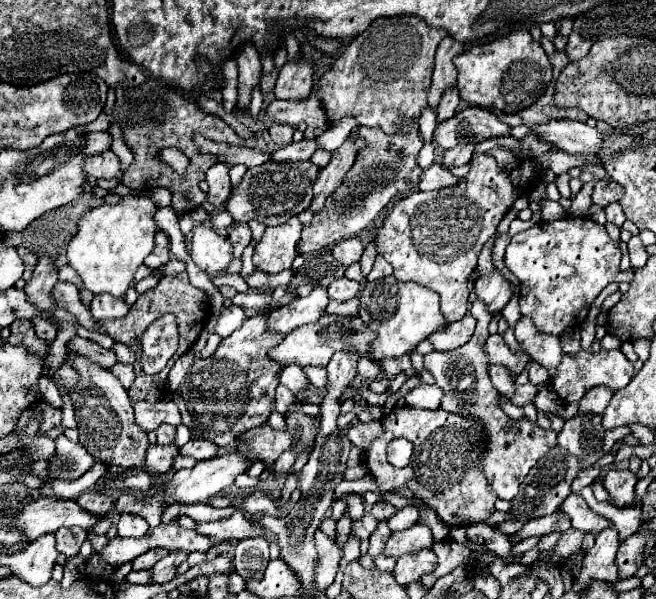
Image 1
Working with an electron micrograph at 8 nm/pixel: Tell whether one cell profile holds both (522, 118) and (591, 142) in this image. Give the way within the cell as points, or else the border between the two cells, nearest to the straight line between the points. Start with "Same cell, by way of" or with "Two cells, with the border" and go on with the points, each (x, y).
Two cells, with the border (528, 126), (540, 123), (549, 123), (550, 121), (560, 119), (569, 119), (572, 121), (582, 123), (586, 122)

